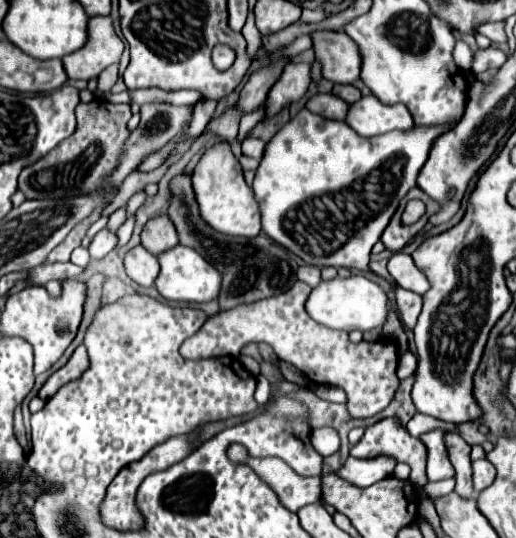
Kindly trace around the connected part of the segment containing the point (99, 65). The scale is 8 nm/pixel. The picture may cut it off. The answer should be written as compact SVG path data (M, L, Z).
M97 16L89 20L87 44L63 58L69 80L97 78L107 66L117 64L123 54L123 40L115 34L109 16Z

